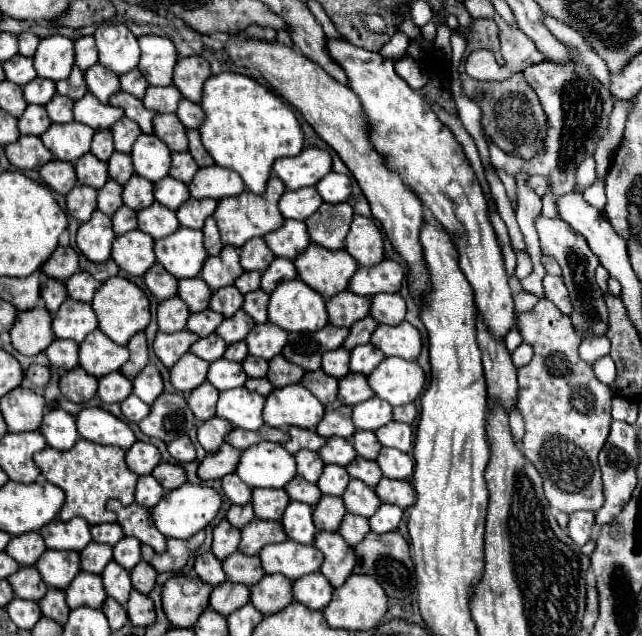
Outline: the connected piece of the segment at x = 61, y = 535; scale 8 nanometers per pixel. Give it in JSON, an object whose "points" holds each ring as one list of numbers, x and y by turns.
{"points":[[80,517,68,523,54,519,52,523,40,529,40,535,44,537,48,549,58,549,58,551,82,551,92,541,90,525]]}

